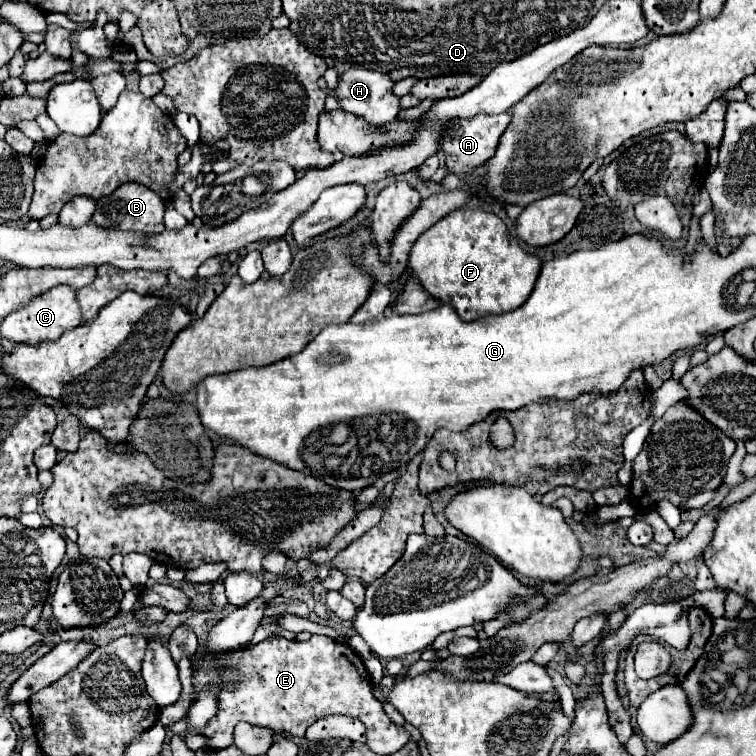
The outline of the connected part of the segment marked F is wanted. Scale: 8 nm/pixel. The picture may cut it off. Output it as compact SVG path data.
M461 208L449 212L429 230L425 230L409 254L409 268L423 288L443 304L451 304L461 320L477 320L485 314L501 314L519 308L531 294L541 270L541 260L525 252L517 240L505 236L505 224L493 212Z

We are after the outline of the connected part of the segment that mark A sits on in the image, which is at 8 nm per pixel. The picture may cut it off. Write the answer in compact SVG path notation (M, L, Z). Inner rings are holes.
M509 112L497 114L497 116L481 114L481 116L475 116L473 120L453 122L445 130L443 140L441 140L441 150L445 152L445 162L449 166L449 172L467 172L469 174L473 168L477 168L485 160L489 160L495 154L499 136L505 132L505 128L507 128L509 122L511 122L511 114Z

